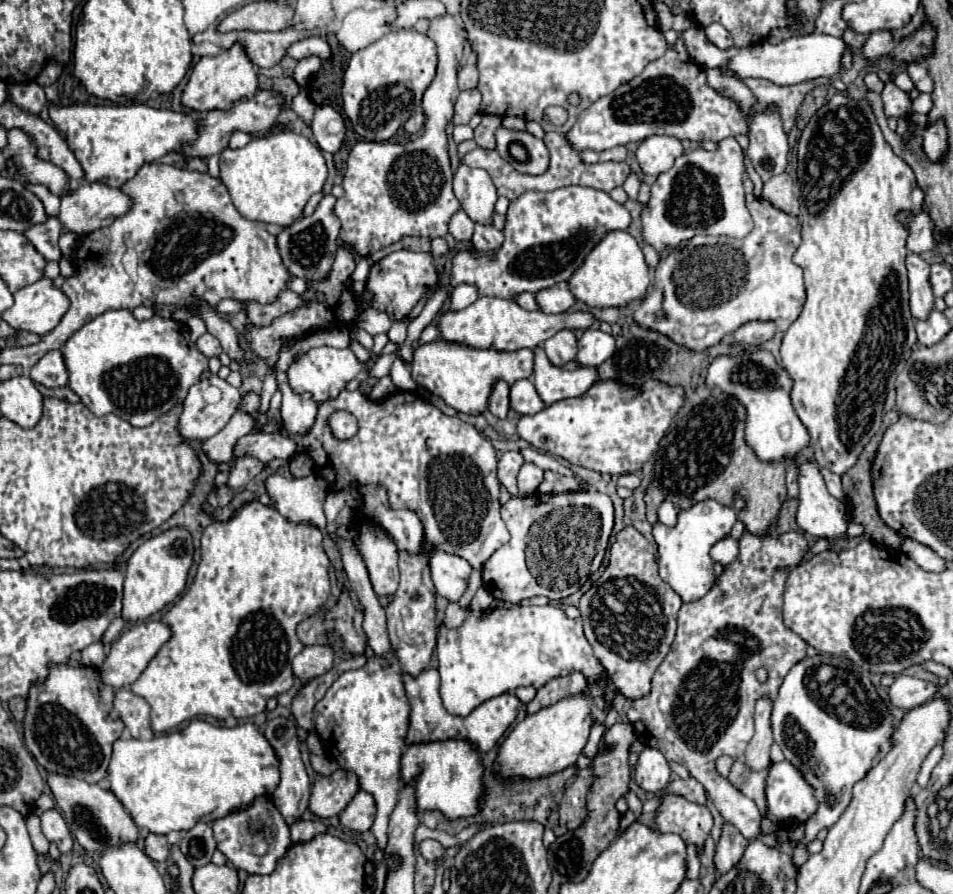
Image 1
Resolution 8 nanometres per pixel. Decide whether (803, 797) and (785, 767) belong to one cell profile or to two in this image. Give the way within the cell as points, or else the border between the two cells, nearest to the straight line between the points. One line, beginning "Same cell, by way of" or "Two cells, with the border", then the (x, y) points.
Same cell, by way of (790, 783)

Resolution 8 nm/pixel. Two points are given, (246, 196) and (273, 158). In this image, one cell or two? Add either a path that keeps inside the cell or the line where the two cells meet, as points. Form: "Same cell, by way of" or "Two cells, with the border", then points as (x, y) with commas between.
Same cell, by way of (251, 188), (249, 177)

